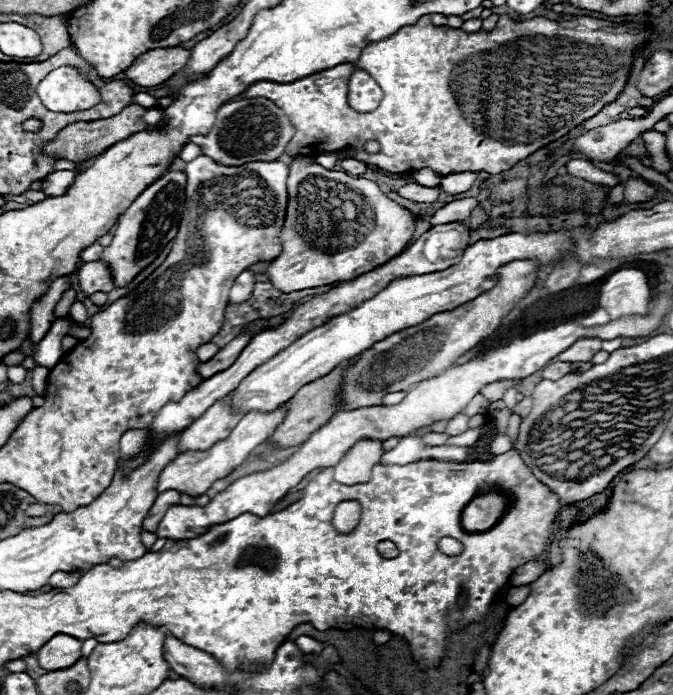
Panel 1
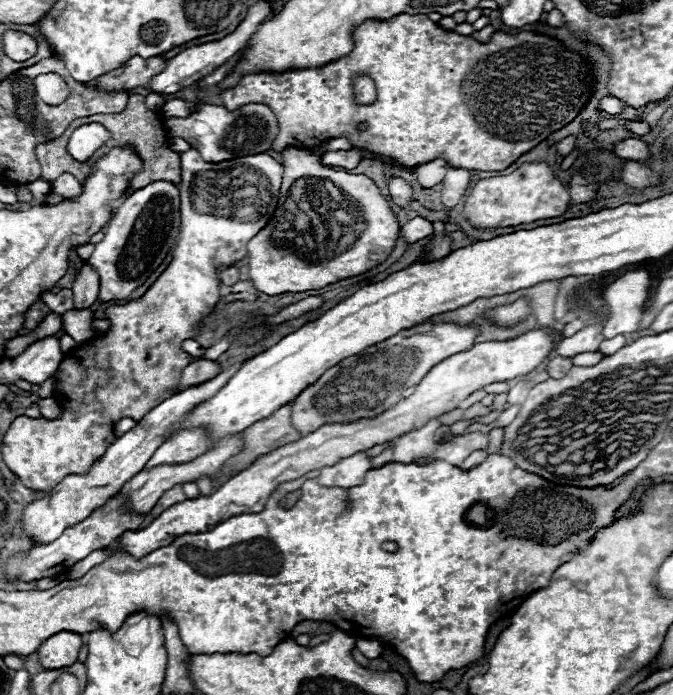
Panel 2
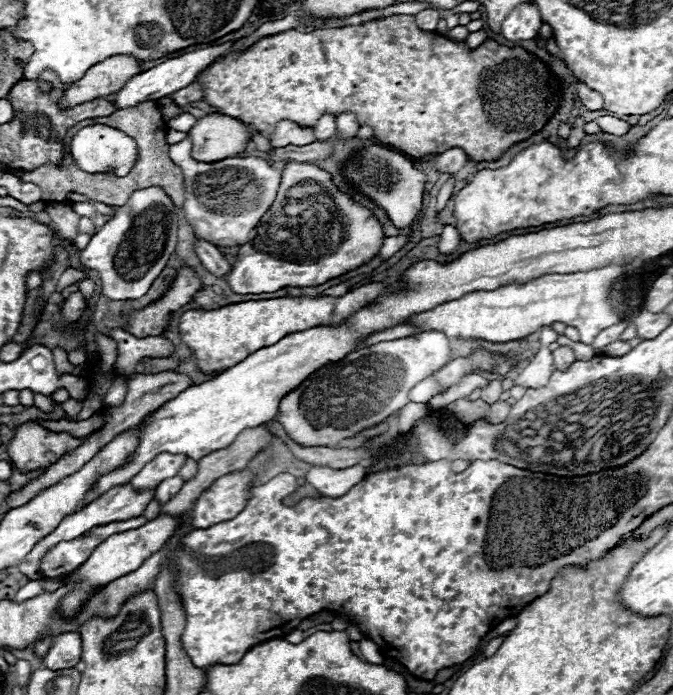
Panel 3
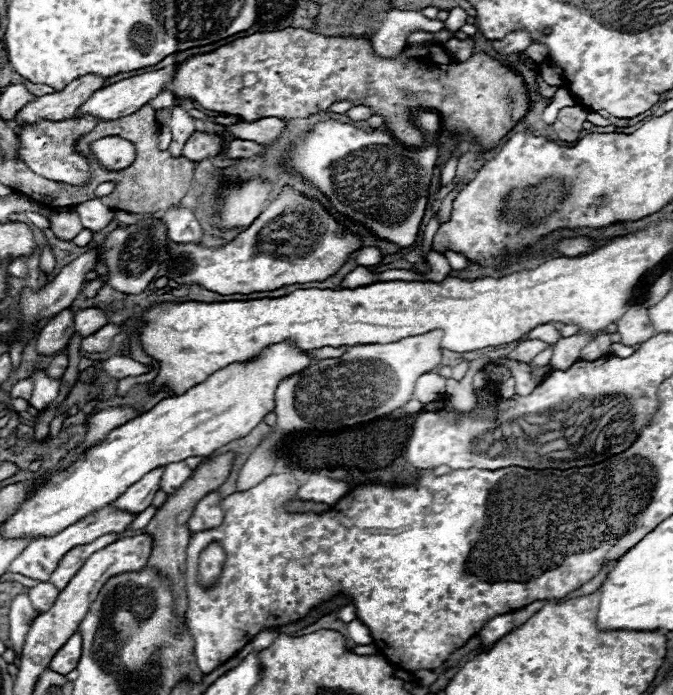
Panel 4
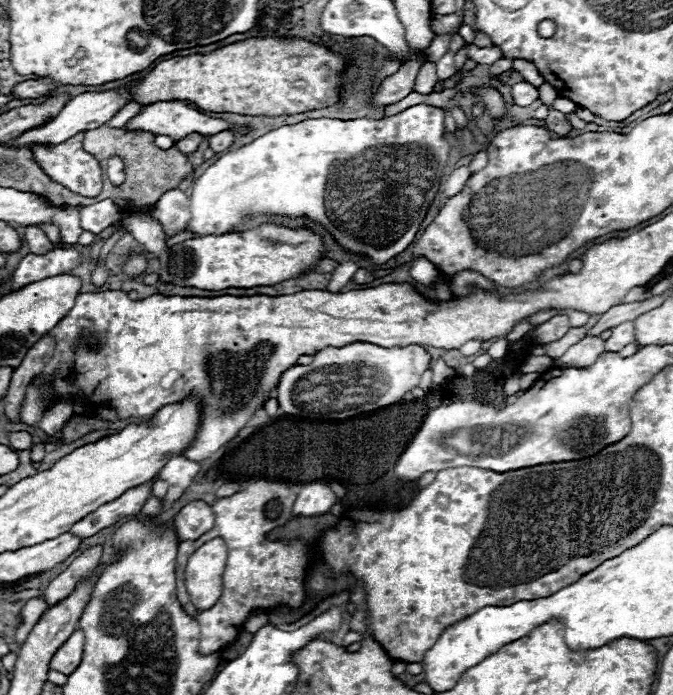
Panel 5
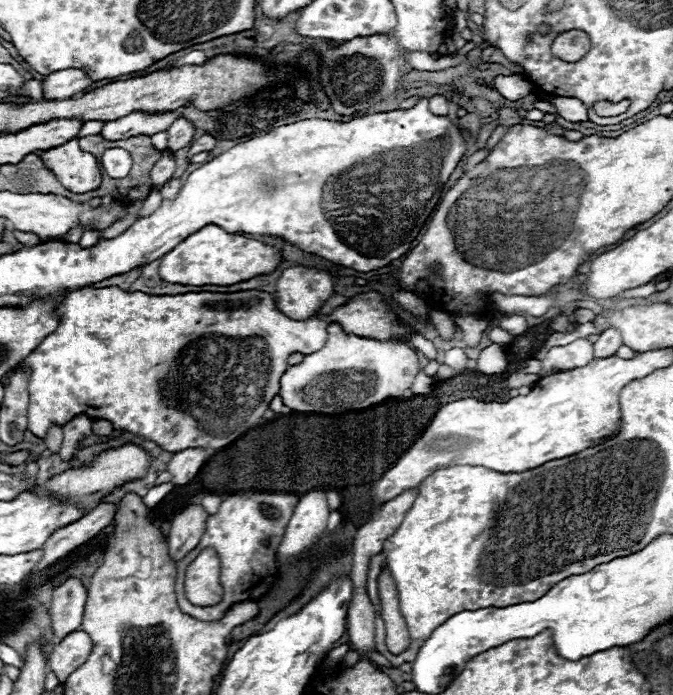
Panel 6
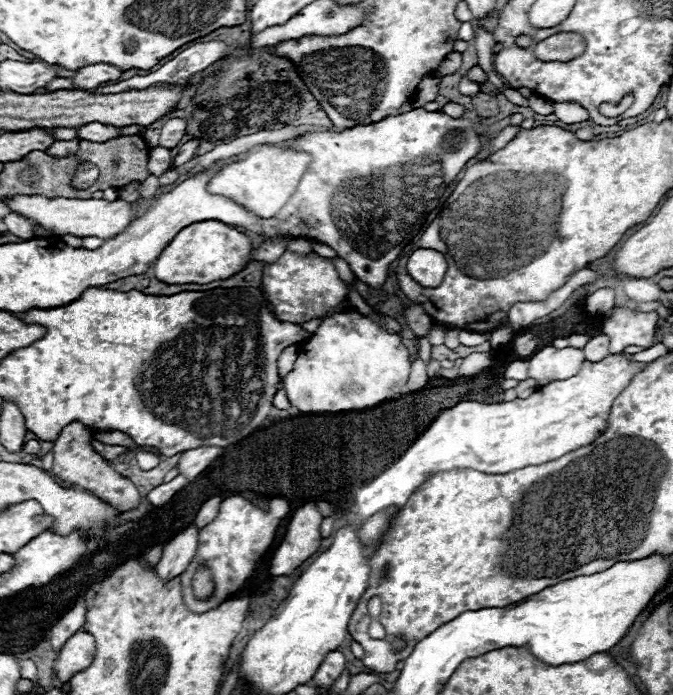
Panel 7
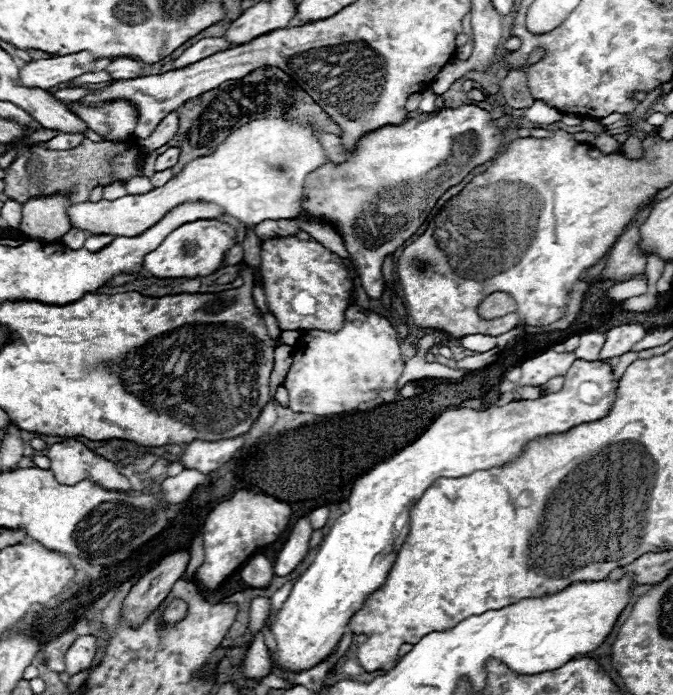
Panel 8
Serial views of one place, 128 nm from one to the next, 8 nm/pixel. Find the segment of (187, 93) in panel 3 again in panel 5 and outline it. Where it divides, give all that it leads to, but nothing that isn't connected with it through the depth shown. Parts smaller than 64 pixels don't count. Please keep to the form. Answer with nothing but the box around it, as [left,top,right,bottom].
[106,104,144,126]

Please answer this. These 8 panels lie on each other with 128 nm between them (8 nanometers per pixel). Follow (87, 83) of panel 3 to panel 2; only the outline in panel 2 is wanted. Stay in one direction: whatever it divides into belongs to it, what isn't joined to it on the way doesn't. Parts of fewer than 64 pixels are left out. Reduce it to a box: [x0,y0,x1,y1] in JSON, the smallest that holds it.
[90,56,166,90]

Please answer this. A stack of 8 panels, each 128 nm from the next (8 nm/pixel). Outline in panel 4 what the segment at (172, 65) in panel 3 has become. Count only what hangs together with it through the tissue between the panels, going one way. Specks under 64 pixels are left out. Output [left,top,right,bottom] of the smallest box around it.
[72,66,174,120]

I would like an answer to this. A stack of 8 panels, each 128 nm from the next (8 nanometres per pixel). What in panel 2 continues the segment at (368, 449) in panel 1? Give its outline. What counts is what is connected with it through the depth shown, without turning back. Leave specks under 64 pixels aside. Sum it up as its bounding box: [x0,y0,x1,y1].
[320,452,370,488]

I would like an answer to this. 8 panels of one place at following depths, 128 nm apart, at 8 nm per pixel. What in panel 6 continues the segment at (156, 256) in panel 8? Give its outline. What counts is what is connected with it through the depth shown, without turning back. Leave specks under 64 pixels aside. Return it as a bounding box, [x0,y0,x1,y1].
[158,224,280,286]

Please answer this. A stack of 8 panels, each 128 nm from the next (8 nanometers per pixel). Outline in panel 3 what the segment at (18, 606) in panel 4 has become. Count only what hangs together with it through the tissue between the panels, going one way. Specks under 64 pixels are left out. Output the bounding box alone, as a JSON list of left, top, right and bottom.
[14,580,42,602]

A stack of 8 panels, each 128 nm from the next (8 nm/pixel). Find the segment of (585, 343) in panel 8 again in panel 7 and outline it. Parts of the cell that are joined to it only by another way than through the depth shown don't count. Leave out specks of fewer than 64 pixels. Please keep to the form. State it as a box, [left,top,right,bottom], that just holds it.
[582,334,610,362]

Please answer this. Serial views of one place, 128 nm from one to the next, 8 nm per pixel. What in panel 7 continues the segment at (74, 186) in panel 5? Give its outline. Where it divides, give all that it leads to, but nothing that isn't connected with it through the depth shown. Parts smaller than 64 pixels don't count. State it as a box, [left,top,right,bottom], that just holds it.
[46,138,98,188]

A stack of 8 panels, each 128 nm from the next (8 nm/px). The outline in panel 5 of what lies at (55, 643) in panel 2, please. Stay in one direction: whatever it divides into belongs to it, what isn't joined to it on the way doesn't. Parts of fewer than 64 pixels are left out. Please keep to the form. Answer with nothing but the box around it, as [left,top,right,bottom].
[50,630,84,674]

